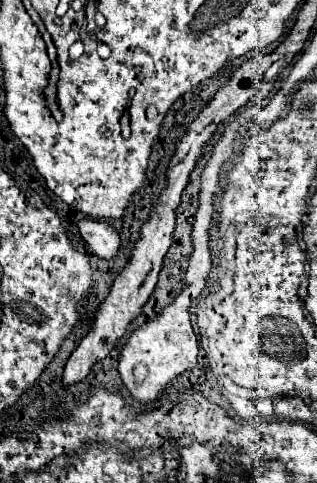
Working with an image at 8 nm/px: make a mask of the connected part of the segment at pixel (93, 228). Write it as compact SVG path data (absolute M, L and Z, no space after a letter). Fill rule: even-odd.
M82 219L76 223L82 239L90 245L90 249L102 257L112 259L118 253L120 237L116 229L108 221L94 221L94 219Z

